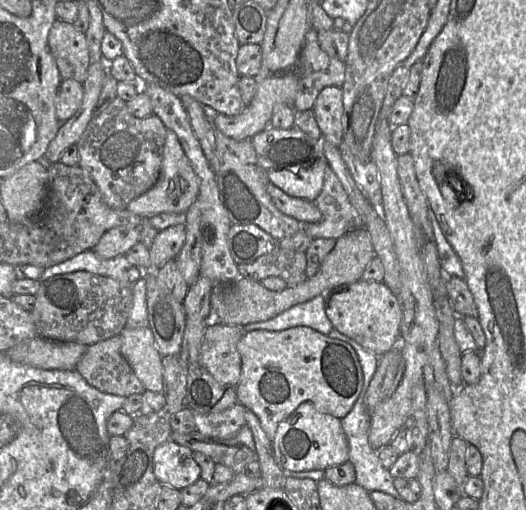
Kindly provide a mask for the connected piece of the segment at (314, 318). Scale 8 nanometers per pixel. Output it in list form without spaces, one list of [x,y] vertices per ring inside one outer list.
[[[321,293],[314,298],[296,304],[277,316],[261,322],[254,322],[243,326],[245,332],[257,329],[280,331],[295,326],[307,326],[326,334],[329,330],[336,330],[325,312],[326,301]]]

